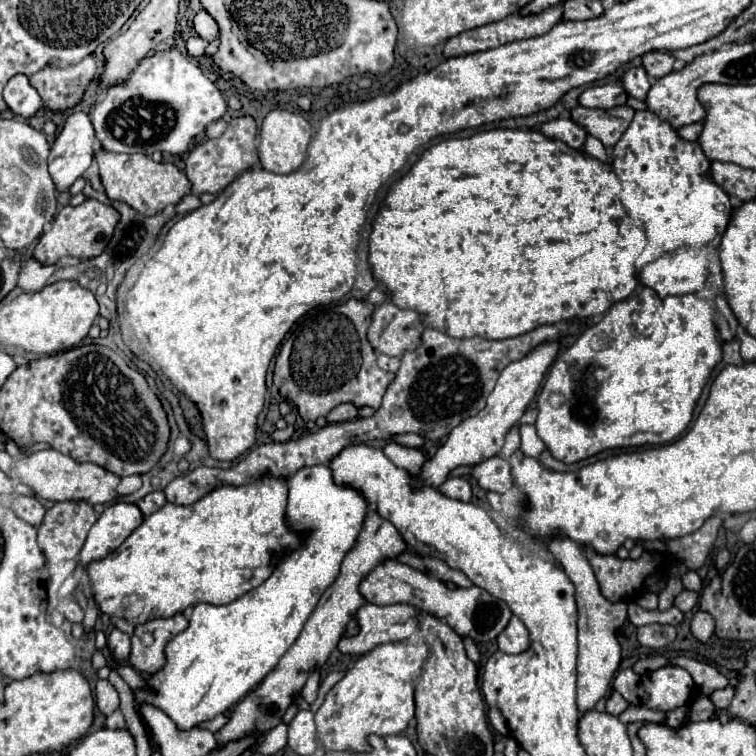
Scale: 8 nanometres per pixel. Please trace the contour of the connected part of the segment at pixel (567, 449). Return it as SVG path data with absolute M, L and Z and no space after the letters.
M637 286L633 296L609 308L603 320L585 330L579 340L557 356L537 395L537 434L549 452L573 464L609 448L667 444L693 420L695 404L711 370L721 362L713 304L695 294L661 300L651 288Z

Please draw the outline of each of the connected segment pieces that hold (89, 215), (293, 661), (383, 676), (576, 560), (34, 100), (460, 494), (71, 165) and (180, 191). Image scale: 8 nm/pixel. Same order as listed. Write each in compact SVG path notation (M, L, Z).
M85 200L79 206L65 206L55 216L51 230L41 236L41 240L35 248L35 258L41 264L57 264L57 260L61 256L75 256L75 258L83 258L83 260L95 258L107 248L117 222L119 222L119 212L97 200Z
M369 506L365 526L363 526L363 530L359 534L359 540L357 540L355 548L351 548L347 552L347 556L343 558L341 572L339 572L337 580L325 590L325 594L321 596L315 612L305 622L303 632L299 634L295 644L287 650L287 654L279 660L279 664L261 680L261 684L253 692L249 692L241 702L237 702L233 706L227 724L219 732L215 732L217 748L223 748L227 742L243 740L245 736L257 736L257 744L263 742L265 734L269 730L273 730L281 722L281 716L285 714L285 708L289 708L289 704L293 702L293 696L301 692L301 688L307 682L309 674L315 668L319 668L319 666L323 666L327 662L331 650L341 640L349 620L359 610L359 606L363 606L365 598L359 592L361 580L377 564L383 564L385 560L395 560L397 556L401 556L401 552L407 552L407 550L409 550L409 546L405 544L405 540L397 532L397 528L393 528L393 524L389 520L381 518L377 514L375 506Z
M407 642L399 644L381 644L375 650L361 656L355 666L327 692L325 702L315 712L315 726L317 726L317 742L325 752L337 750L337 752L371 752L367 744L369 734L377 736L389 736L389 734L401 734L409 720L415 716L415 678L421 674L421 666L427 658L427 646L411 646Z
M567 538L551 540L549 542L551 554L563 564L565 574L575 584L575 600L577 600L577 629L578 629L578 657L577 657L577 706L579 714L593 710L599 698L603 698L611 686L611 680L617 672L621 660L621 646L617 642L617 630L627 620L627 602L611 602L607 600L599 584L595 582L595 574L589 566L585 550Z
M17 74L7 82L3 90L3 98L9 110L21 118L35 116L43 106L39 92L29 84L29 78L25 74Z
M449 478L447 482L443 482L439 486L439 492L449 496L449 498L461 500L461 502L471 500L471 486L469 486L469 482L465 478Z
M71 114L49 154L49 174L59 190L69 190L71 184L87 172L93 160L93 142L95 132L89 114Z
M101 148L95 152L95 160L99 162L99 176L107 196L129 204L145 216L155 216L165 206L179 204L191 192L189 178L175 164L153 162L145 154L115 154Z

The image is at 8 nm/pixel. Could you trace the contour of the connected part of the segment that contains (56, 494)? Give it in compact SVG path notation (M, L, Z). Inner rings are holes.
M39 450L39 452L33 452L29 456L23 456L23 458L17 458L13 462L13 476L17 476L17 480L21 480L23 484L27 484L37 498L45 498L45 500L51 500L51 502L61 502L61 500L87 500L89 504L103 504L103 502L111 502L117 498L117 484L119 484L119 476L97 466L97 464L79 464L75 462L73 458L57 452L57 450Z

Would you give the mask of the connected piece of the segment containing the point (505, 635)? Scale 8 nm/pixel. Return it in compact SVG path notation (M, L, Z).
M511 616L505 630L497 636L497 646L505 654L519 654L529 648L529 632L517 616Z

